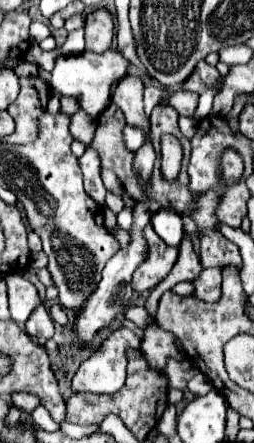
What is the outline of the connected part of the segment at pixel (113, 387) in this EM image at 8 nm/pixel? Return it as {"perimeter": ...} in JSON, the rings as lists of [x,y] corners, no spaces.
{"perimeter":[[[117,329],[109,339],[103,341],[101,349],[95,351],[87,361],[81,363],[73,377],[75,393],[115,393],[123,387],[127,347],[139,347],[139,337],[127,329]]]}

